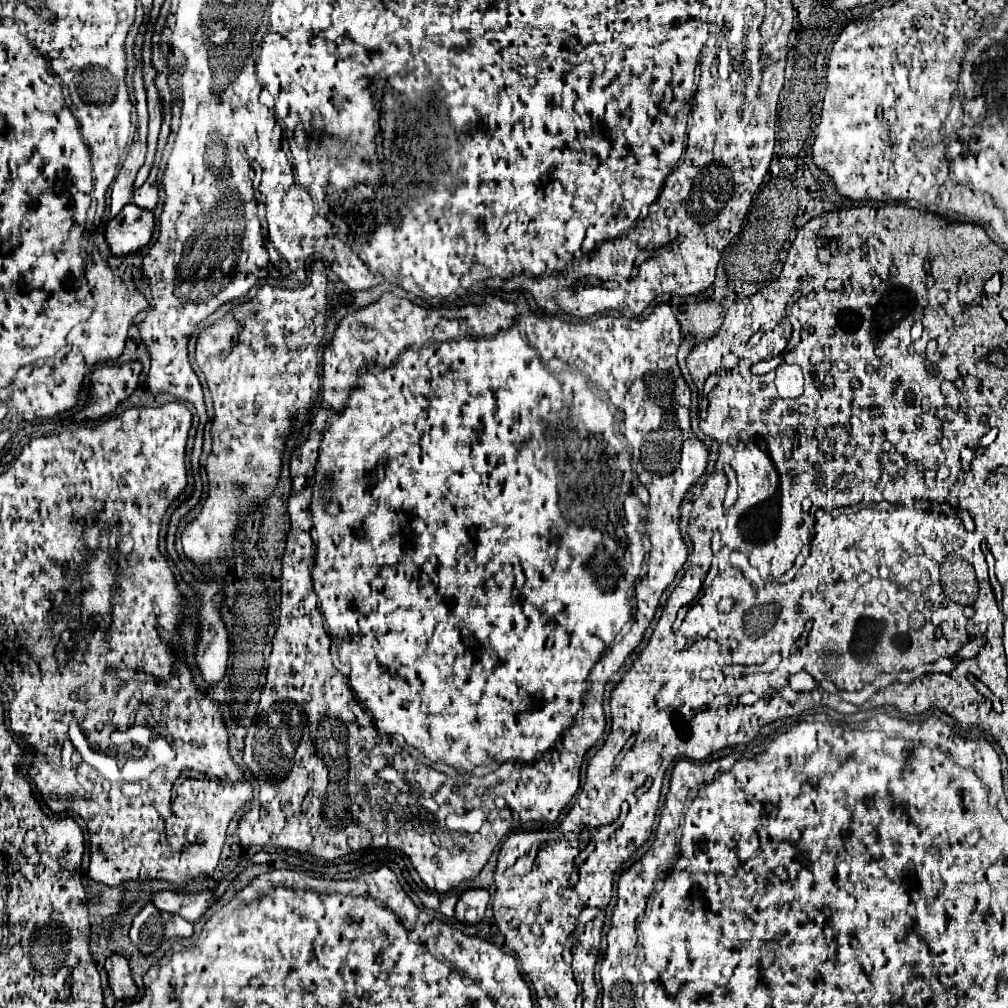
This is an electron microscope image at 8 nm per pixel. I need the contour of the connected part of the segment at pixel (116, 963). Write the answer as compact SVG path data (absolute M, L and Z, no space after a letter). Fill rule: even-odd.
M112 955L112 957L106 959L104 969L108 973L108 985L114 991L114 997L122 999L122 1001L134 999L136 985L132 981L128 961L122 955Z

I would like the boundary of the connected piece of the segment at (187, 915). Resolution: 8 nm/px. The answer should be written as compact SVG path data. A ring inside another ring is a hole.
M158 891L154 895L154 905L162 911L178 913L186 921L196 923L198 917L210 907L206 893L174 893L174 891Z

